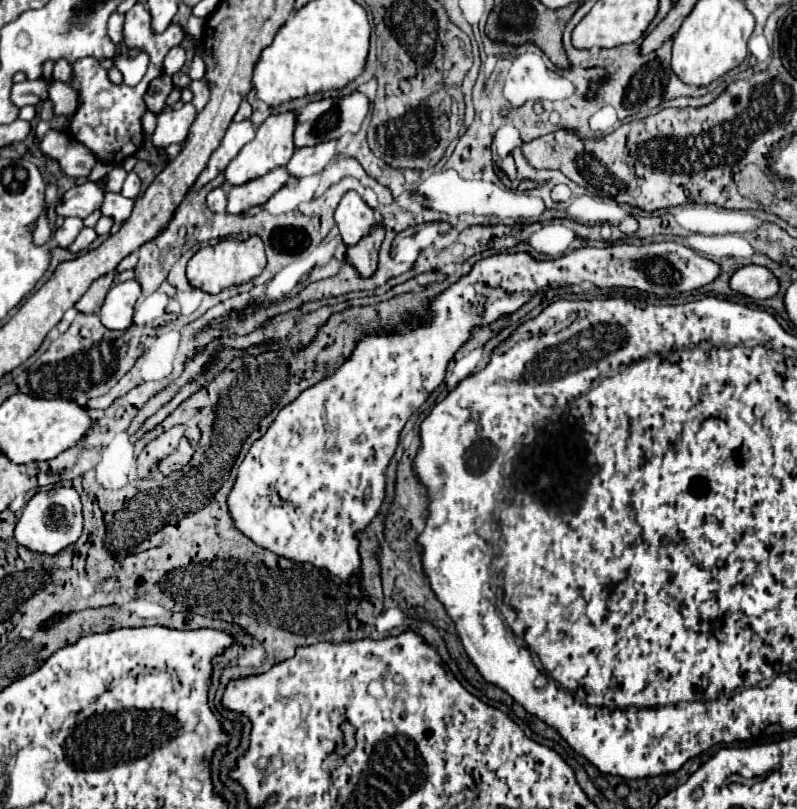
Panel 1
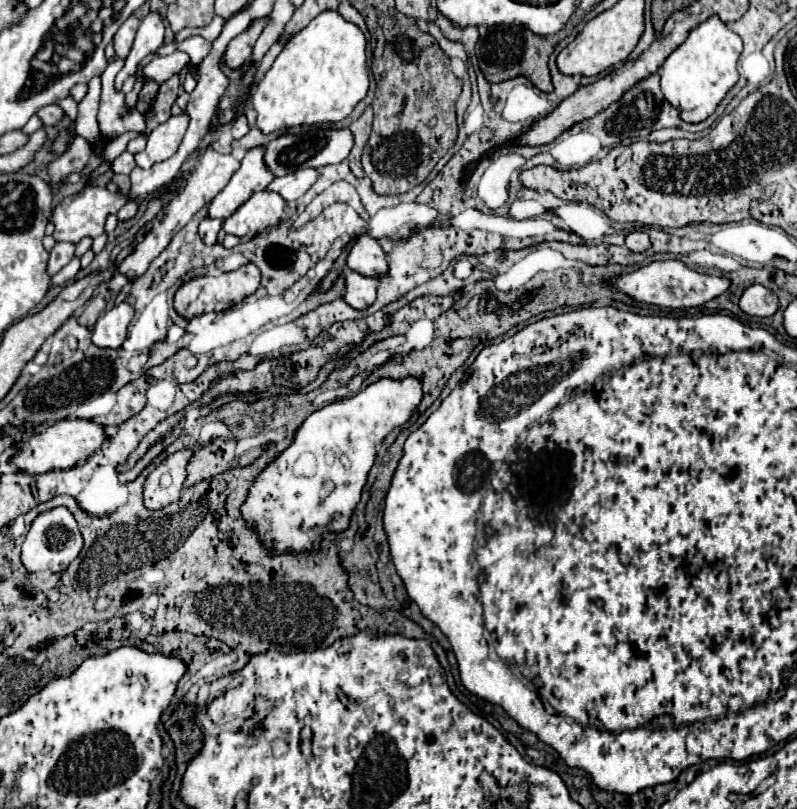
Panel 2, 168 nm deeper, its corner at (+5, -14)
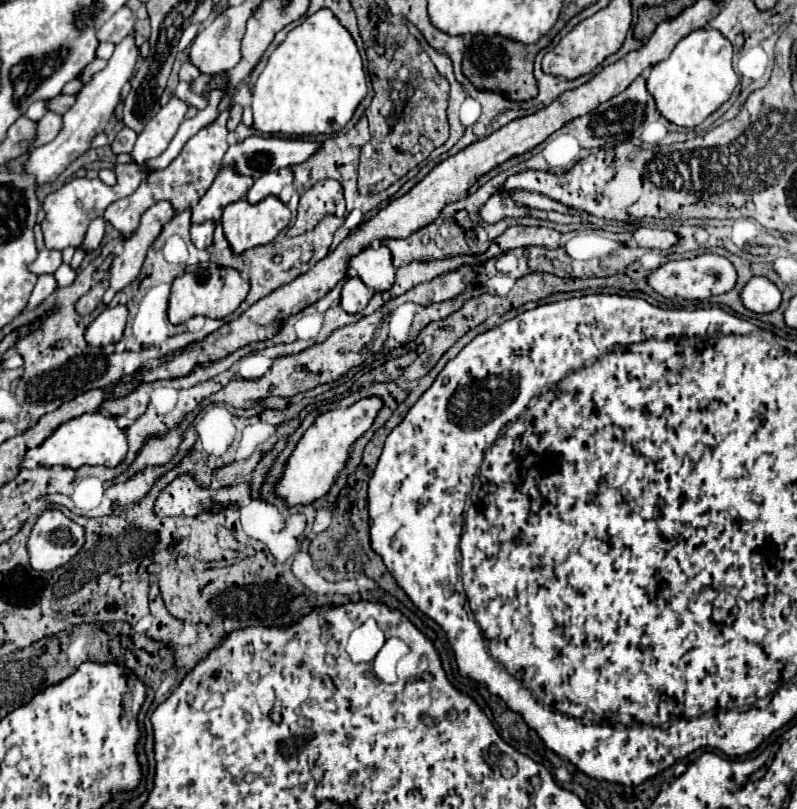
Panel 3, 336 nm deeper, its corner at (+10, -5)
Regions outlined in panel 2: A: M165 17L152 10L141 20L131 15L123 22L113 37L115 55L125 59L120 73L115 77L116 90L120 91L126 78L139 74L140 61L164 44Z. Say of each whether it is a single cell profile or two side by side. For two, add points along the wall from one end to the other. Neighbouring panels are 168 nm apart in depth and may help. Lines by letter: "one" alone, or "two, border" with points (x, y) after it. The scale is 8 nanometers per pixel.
A: two, border (141, 20), (135, 31), (131, 48), (125, 58)

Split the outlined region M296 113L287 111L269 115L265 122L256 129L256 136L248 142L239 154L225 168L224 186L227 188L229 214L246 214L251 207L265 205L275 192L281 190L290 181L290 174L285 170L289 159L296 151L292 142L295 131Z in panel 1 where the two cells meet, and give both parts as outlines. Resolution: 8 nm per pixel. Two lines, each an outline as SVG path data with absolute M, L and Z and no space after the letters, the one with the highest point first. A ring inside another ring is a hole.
M287 111L285 113L279 113L269 115L265 122L256 129L256 136L248 142L239 154L229 162L227 168L225 168L225 188L232 186L241 186L254 180L269 174L271 170L275 168L284 167L289 162L289 159L293 157L294 151L296 151L295 145L292 142L292 134L295 131L296 113Z
M284 167L275 168L269 174L255 178L241 186L227 188L229 214L246 214L251 207L265 205L275 192L281 190L290 181L290 174Z

